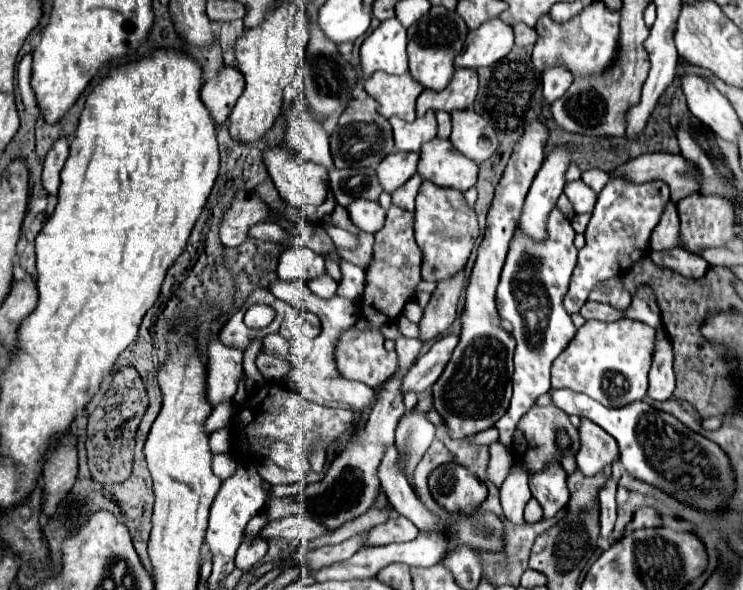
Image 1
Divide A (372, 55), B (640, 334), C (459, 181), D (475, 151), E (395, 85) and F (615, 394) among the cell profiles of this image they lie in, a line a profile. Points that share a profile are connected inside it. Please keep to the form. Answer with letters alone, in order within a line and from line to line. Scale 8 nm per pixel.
A
B F
C
D
E

